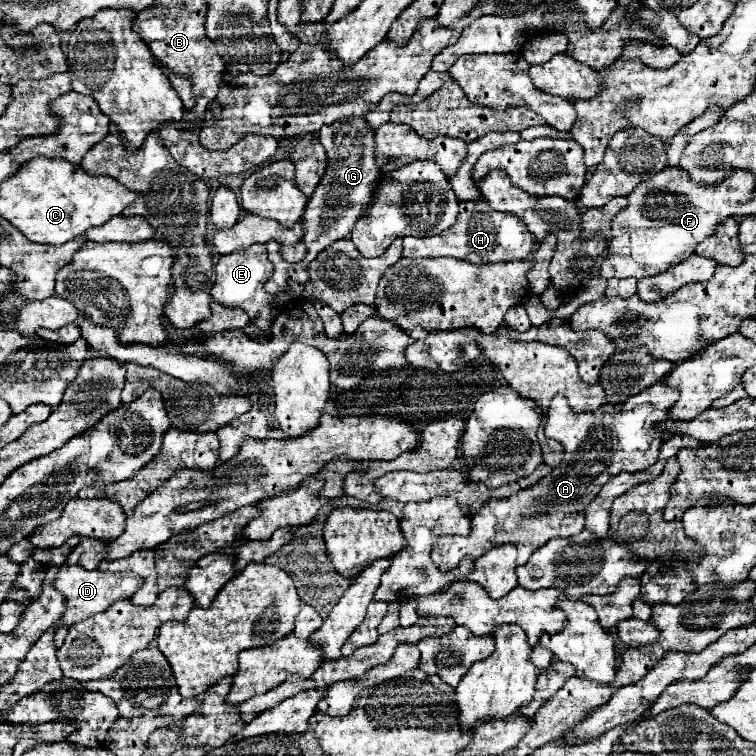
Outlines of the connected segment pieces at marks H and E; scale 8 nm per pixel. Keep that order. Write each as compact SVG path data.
M463 201L453 227L435 237L403 237L403 257L455 257L473 265L507 263L527 259L533 249L533 235L513 215L499 213L487 201Z
M257 243L257 245L247 247L243 251L223 255L223 257L219 257L215 269L217 269L217 281L215 281L213 289L211 289L211 295L219 297L219 303L225 305L225 307L239 307L239 309L243 309L249 315L251 323L255 323L259 329L271 327L271 321L273 321L273 315L271 315L273 295L263 291L263 283L271 277L273 265L267 259L265 245Z

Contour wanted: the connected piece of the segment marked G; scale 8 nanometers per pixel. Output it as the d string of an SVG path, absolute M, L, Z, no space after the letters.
M363 117L341 119L339 123L321 127L319 139L323 143L323 149L327 151L327 171L319 181L319 187L315 187L301 221L303 243L307 245L307 255L301 265L309 265L311 259L333 241L349 237L359 211L363 211L363 207L371 203L381 179L381 171L373 159L373 129Z

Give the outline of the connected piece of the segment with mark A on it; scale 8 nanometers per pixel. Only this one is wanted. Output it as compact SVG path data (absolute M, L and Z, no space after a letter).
M655 383L625 403L603 405L591 413L573 413L567 401L557 395L547 413L545 435L565 445L563 463L547 477L539 479L533 487L523 489L509 499L491 499L485 503L471 517L471 533L467 537L439 539L431 553L433 563L447 571L457 567L463 557L477 559L495 545L513 543L519 549L517 565L525 565L531 553L549 539L581 533L585 523L585 505L611 477L621 471L643 471L655 463L663 435L653 431L653 425L669 417L669 409L677 399L679 393L675 389Z

